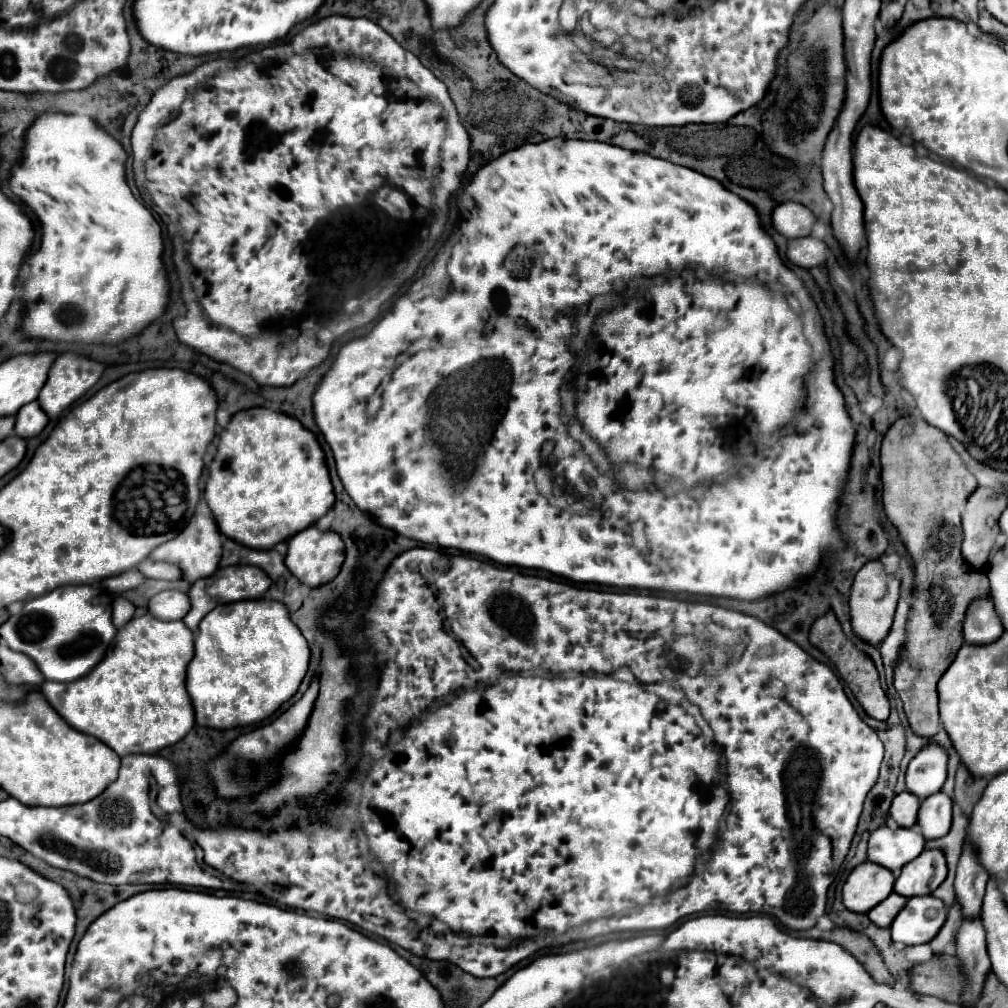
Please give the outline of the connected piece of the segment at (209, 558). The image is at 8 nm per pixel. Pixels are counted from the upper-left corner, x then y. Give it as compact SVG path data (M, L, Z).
M197 512L177 538L165 542L163 546L151 552L151 560L163 560L163 562L175 564L183 572L183 580L187 580L189 584L197 582L199 578L207 578L209 574L215 574L221 560L221 532L213 516Z

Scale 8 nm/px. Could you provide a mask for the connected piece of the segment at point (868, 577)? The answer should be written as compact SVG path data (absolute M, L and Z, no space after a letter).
M879 560L867 562L855 576L853 588L851 588L851 598L849 598L849 608L851 608L851 628L853 632L867 644L871 646L879 646L893 624L893 614L897 608L897 600L899 600L899 582L885 574L883 564Z

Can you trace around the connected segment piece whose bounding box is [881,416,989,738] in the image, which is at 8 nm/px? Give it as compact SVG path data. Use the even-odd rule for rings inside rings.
M905 416L883 438L881 480L885 514L897 528L915 570L913 604L907 622L909 636L895 666L897 694L903 700L911 730L917 736L931 738L939 730L937 680L951 666L963 644L961 624L965 610L975 598L989 596L987 576L961 560L961 512L977 488L977 478L967 472L941 430Z

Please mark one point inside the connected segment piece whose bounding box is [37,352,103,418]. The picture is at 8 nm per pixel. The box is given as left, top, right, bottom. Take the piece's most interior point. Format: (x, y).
(71, 375)

